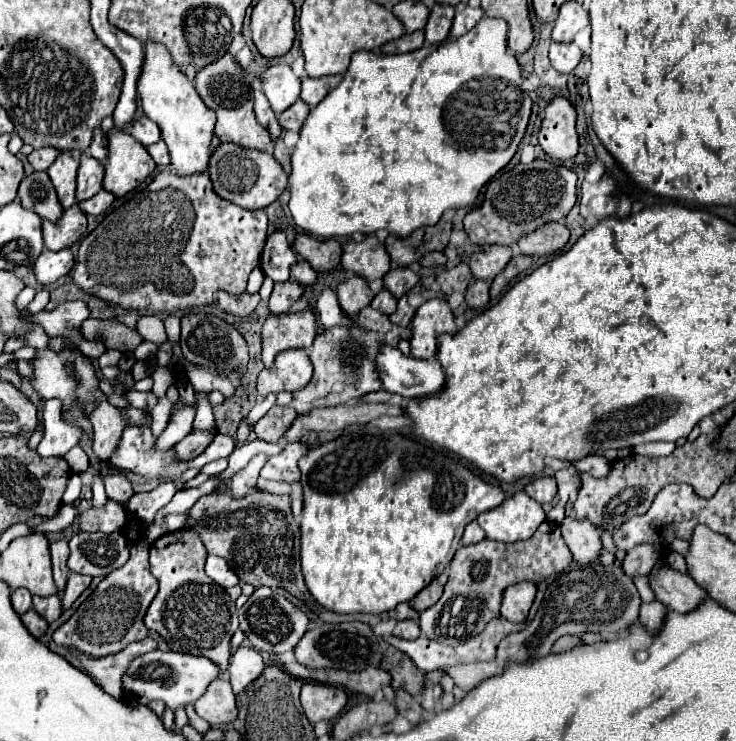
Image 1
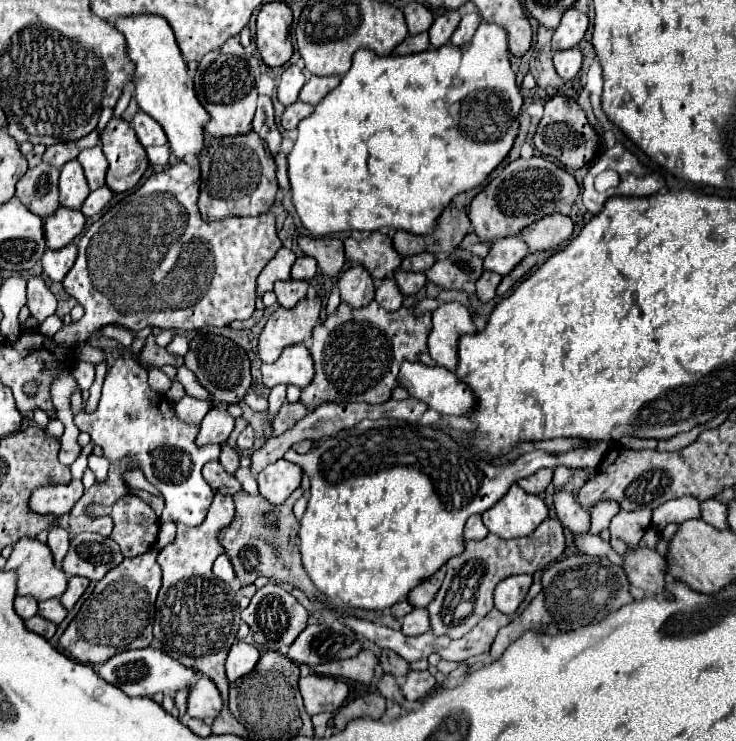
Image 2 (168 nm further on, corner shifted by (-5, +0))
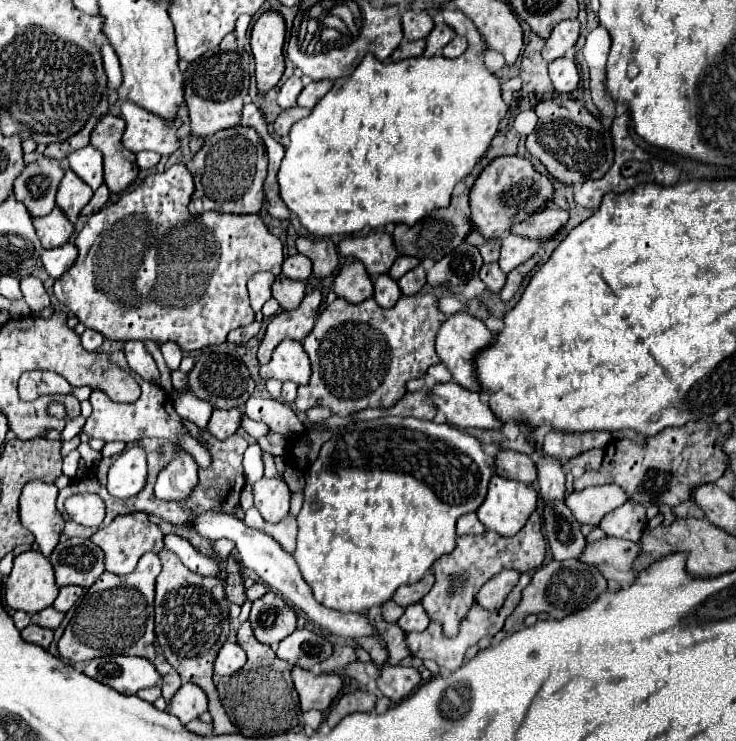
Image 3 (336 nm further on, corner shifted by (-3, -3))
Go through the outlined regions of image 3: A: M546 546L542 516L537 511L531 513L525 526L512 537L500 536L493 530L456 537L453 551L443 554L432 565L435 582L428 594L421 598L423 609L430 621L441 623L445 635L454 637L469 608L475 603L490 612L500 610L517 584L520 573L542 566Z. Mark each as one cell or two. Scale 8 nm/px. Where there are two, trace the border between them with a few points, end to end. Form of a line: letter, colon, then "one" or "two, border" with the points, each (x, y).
A: two, border (519, 573), (515, 569), (505, 568), (493, 575), (476, 593), (476, 602)

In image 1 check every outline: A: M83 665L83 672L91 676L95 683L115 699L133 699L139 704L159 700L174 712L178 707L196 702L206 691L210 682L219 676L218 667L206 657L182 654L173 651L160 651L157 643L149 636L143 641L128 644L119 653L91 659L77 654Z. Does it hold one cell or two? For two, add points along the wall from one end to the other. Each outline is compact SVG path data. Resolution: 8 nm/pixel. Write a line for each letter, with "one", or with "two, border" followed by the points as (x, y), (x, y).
A: two, border (156, 648), (134, 657), (121, 674), (121, 688), (128, 697)

